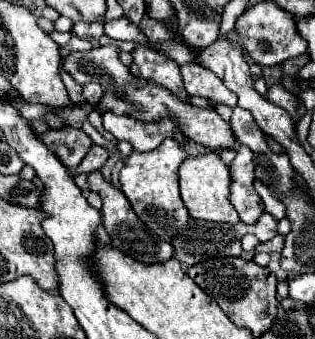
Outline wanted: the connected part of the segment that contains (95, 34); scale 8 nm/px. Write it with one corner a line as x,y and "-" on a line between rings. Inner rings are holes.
77,22
77,24
73,24
71,34
79,36
81,40
99,40
103,36
103,24
99,24
99,22
95,22
95,24

